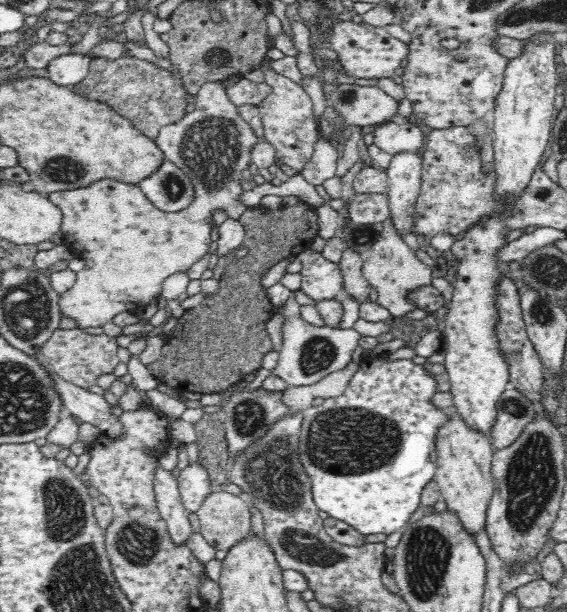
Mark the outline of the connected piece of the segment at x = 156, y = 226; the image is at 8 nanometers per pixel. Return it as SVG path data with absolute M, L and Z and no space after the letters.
M221 81L205 82L194 99L194 111L169 126L163 126L154 139L158 148L165 153L165 157L181 166L191 178L195 197L189 207L178 212L161 211L145 199L138 184L123 183L111 178L94 181L82 188L47 194L49 201L61 209L63 243L75 257L85 260L85 267L76 273L73 286L58 299L60 312L64 317L73 319L77 328L83 330L85 327L101 327L123 311L141 314L144 307L160 295L165 279L174 273L186 272L215 244L215 241L211 240L211 219L215 209L224 209L228 218L240 220L249 208L239 202L239 196L244 192L239 181L243 179L241 171L252 163L252 147L261 139L241 117L237 106L229 100L223 84Z

